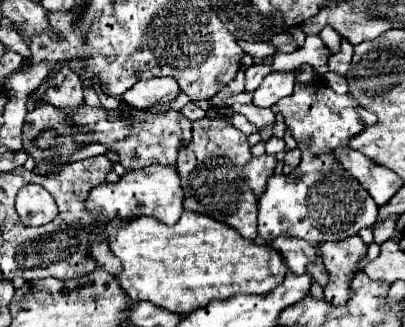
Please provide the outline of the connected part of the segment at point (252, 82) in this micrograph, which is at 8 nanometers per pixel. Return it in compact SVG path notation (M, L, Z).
M253 64L245 70L245 92L255 92L259 88L259 84L263 82L263 78L271 72L271 66L259 66Z

